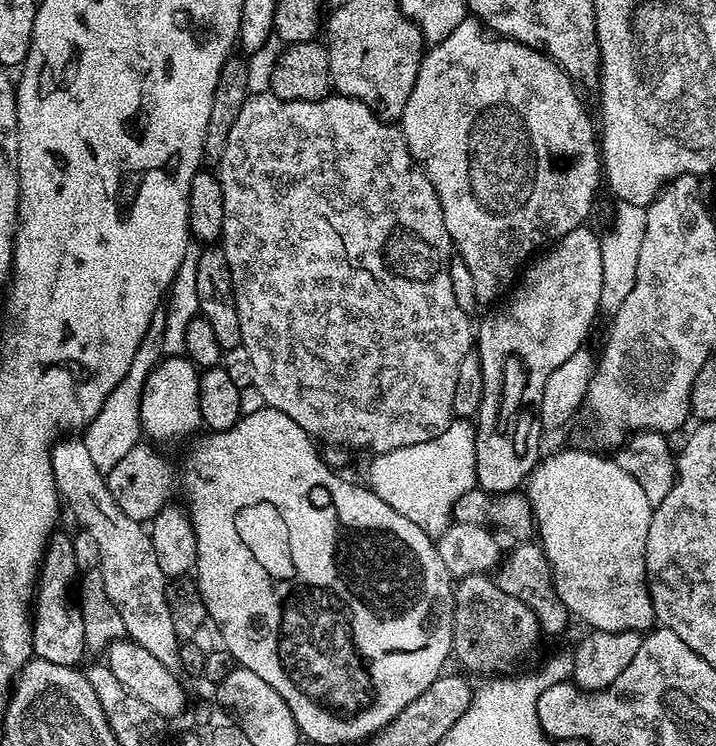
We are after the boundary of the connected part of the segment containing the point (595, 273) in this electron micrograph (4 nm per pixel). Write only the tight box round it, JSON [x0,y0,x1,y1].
[474,226,600,493]

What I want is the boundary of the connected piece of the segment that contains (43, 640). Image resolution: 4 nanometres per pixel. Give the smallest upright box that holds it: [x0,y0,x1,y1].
[32,531,86,667]

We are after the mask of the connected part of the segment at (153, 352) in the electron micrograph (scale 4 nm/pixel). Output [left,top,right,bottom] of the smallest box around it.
[82,304,167,474]

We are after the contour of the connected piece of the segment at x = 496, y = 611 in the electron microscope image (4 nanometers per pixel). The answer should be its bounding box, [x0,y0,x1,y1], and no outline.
[452,575,542,674]

